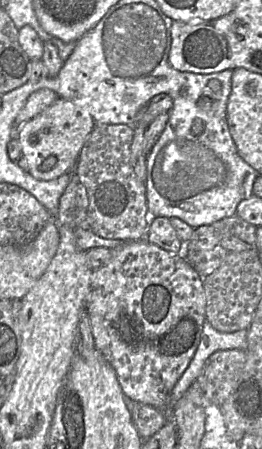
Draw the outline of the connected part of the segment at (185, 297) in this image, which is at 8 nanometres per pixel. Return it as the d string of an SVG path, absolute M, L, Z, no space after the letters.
M147 237L125 242L121 248L116 248L112 260L105 266L92 270L91 289L86 302L86 310L90 318L90 324L96 349L112 366L118 377L123 393L127 399L151 405L163 411L171 418L171 392L183 373L188 368L200 343L203 325L206 321L206 294L204 290L204 278L186 260L182 253L169 252L147 240Z

